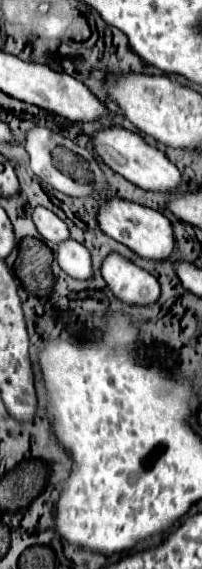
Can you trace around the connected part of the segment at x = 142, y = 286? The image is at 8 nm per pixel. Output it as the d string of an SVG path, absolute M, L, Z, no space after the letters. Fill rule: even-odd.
M112 253L102 263L102 277L108 289L126 305L152 305L160 299L160 283L128 259Z

